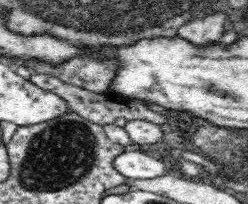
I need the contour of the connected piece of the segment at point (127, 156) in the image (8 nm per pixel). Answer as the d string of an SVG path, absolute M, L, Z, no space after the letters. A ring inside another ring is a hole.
M124 152L116 158L114 170L126 176L126 180L154 180L168 176L168 170L162 160L148 156L146 152Z

